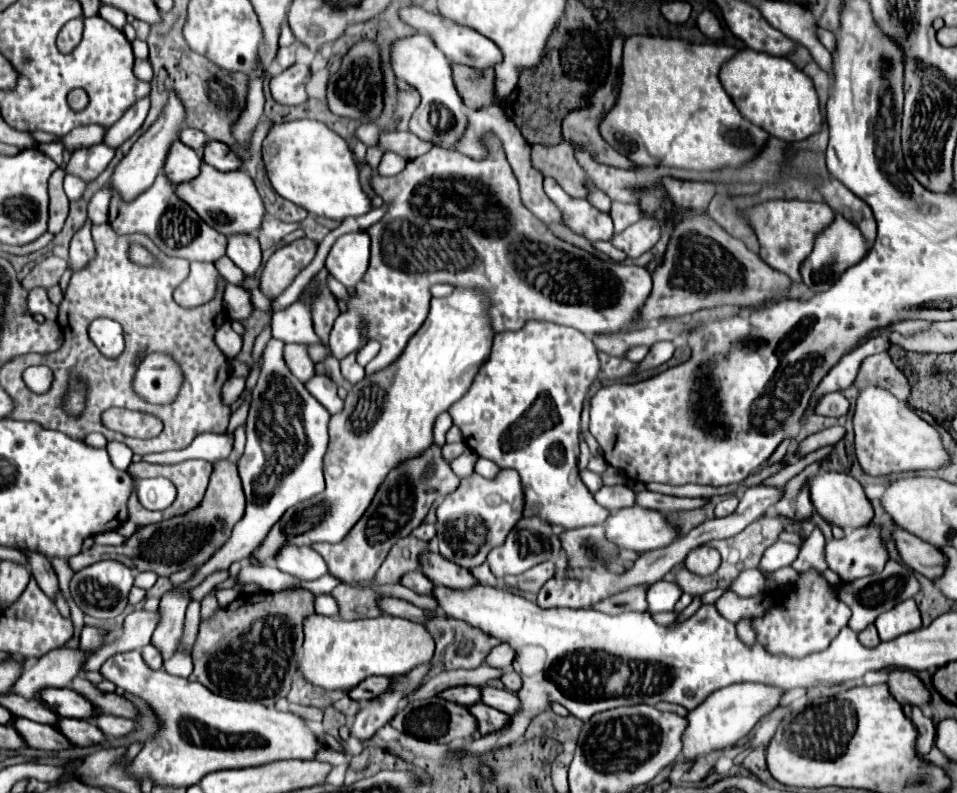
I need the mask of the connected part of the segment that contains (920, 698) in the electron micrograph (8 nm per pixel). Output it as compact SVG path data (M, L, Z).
M896 670L888 676L888 686L892 696L902 704L910 706L924 706L930 702L930 692L922 684L922 680L908 670Z

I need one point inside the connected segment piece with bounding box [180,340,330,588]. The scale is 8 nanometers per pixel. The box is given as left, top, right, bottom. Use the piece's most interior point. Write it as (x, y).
(287, 430)

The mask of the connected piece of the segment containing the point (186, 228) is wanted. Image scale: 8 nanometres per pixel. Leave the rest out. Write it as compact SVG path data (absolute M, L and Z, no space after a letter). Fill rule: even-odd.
M164 172L158 174L154 186L150 186L146 192L142 192L132 202L122 202L118 196L112 196L110 200L110 226L116 234L146 234L166 256L184 258L188 262L216 262L226 254L226 242L228 238L196 216L188 204L184 204L178 196L174 196L174 186L168 182Z

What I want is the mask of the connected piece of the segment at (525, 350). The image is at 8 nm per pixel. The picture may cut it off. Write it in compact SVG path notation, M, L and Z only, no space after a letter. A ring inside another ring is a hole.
M528 322L518 332L494 336L490 358L468 392L448 410L480 458L518 470L526 502L524 518L538 516L550 526L570 530L604 524L610 516L578 476L580 412L598 368L598 352L582 332L550 322Z

